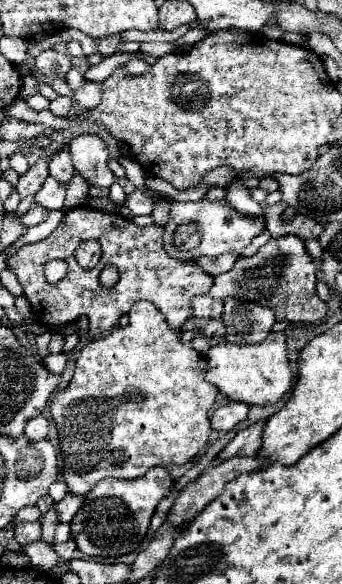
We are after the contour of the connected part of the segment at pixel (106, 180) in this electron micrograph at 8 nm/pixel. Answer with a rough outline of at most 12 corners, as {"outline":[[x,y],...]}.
{"outline":[[84,135],[68,147],[76,173],[90,187],[116,181],[102,139]]}

